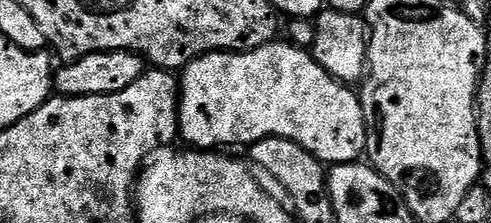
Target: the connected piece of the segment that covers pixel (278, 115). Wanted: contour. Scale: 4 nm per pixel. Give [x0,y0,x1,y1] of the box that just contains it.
[178,39,368,166]

